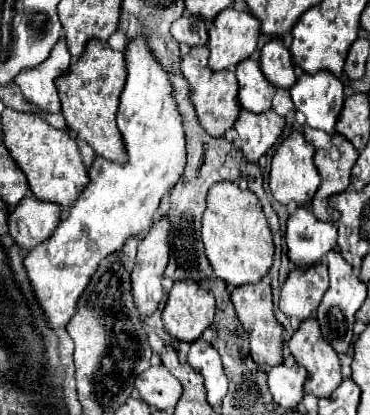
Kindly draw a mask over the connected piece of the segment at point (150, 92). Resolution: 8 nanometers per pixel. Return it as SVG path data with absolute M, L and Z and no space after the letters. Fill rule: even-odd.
M139 35L137 39L131 39L123 51L125 63L127 63L127 81L121 93L121 103L117 111L117 125L123 135L125 147L127 147L127 163L117 165L103 157L95 157L93 165L89 169L89 185L77 199L77 203L63 215L61 223L53 231L53 235L31 249L27 257L23 259L23 265L27 269L27 279L33 287L33 295L45 315L45 321L51 329L61 329L69 323L73 317L73 311L77 309L77 299L81 297L81 291L85 291L91 275L97 271L99 261L111 255L113 251L119 251L123 243L133 235L145 235L147 227L151 225L159 203L163 195L175 187L179 177L185 169L185 131L183 131L183 119L177 109L177 101L173 97L173 85L169 81L167 71L159 65L159 61L153 55L153 49L147 43L145 35Z

